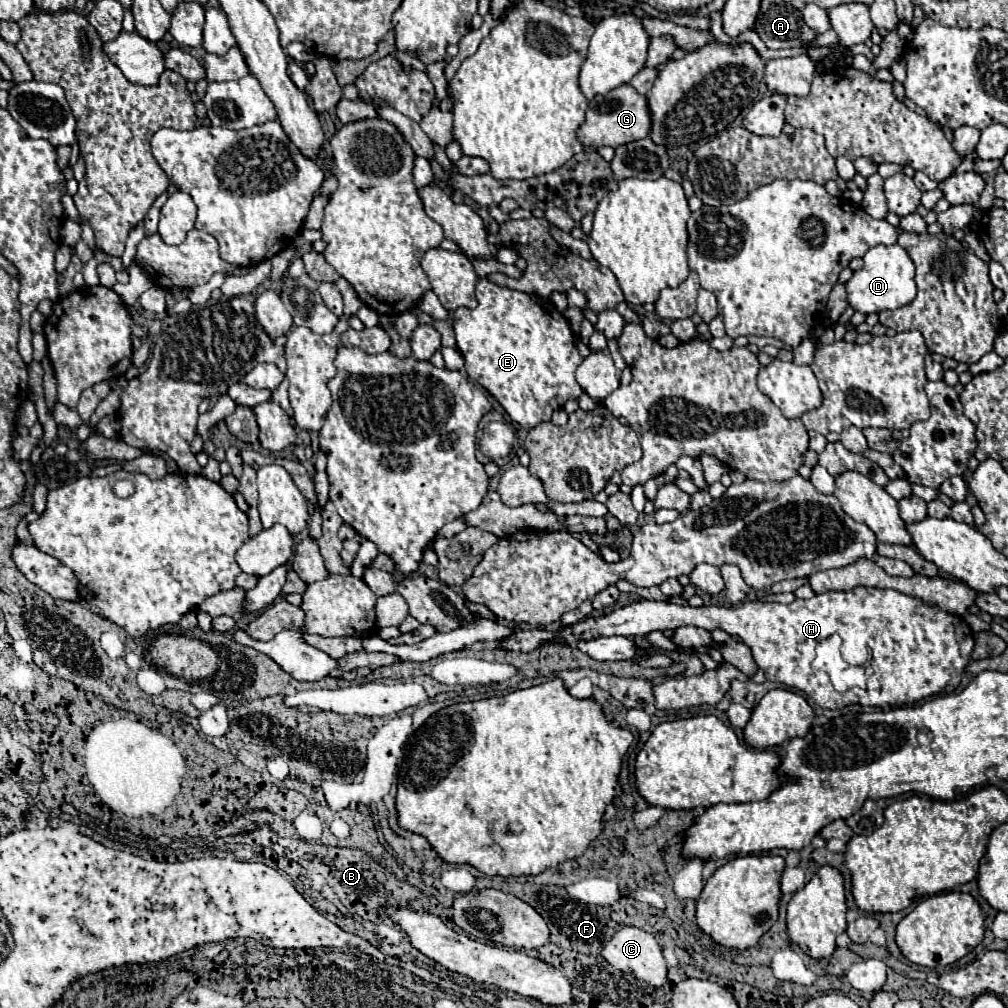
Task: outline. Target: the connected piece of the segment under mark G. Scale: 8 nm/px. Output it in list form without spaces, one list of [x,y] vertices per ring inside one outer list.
[[[621,85],[607,95],[599,95],[589,101],[585,123],[579,127],[579,141],[587,147],[611,145],[619,147],[637,139],[645,139],[651,133],[651,111],[647,97],[641,95],[633,85]]]

